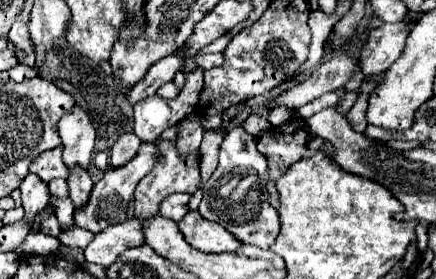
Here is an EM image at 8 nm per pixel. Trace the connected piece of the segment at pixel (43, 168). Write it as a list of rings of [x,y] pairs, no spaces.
[[[61,146],[55,150],[47,150],[43,152],[33,164],[31,164],[31,172],[35,172],[41,180],[49,182],[53,178],[67,178],[67,166],[61,160]]]

